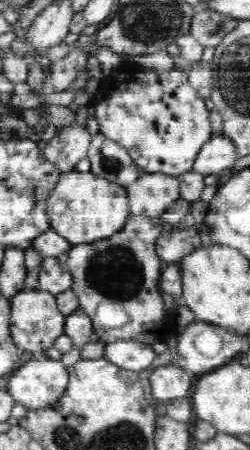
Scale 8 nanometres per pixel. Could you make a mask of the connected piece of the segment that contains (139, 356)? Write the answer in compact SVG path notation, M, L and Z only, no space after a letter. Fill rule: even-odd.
M118 341L115 344L106 344L104 356L121 368L133 372L145 370L155 363L154 359L161 358L151 344L136 341Z

